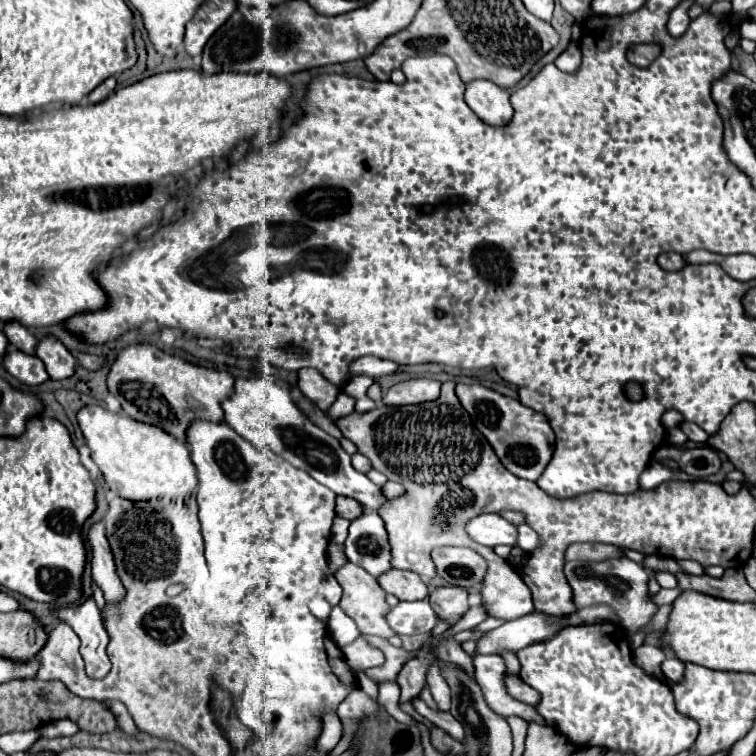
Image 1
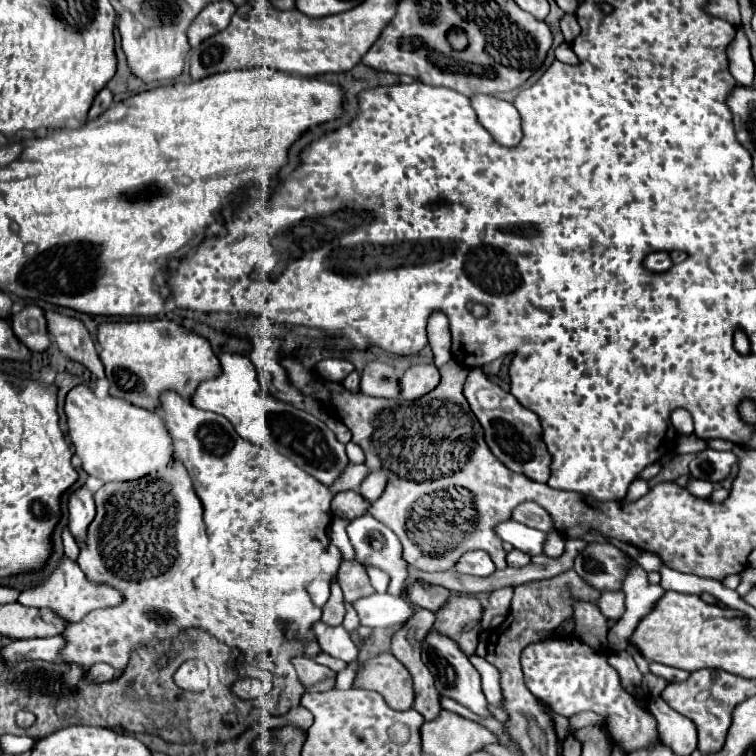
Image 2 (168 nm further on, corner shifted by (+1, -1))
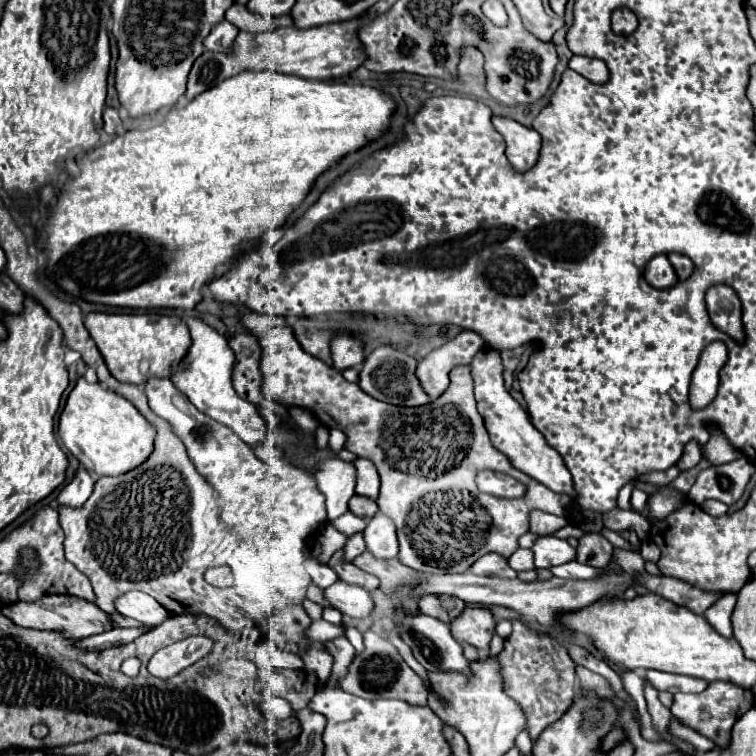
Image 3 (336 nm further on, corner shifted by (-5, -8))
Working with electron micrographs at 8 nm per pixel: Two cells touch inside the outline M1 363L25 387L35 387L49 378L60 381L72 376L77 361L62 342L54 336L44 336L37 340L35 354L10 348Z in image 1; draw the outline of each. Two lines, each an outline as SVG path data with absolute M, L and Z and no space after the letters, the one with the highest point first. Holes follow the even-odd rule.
M44 336L42 340L37 340L35 355L44 363L50 379L60 381L74 374L77 363L75 356L54 336Z
M10 348L1 363L5 370L25 387L39 386L49 379L44 363L35 354Z

